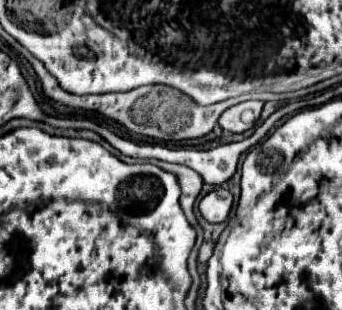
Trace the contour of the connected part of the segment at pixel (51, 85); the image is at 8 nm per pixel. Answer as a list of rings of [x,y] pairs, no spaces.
[[[31,54],[25,56],[29,60],[29,64],[33,66],[35,74],[41,80],[43,92],[45,96],[53,98],[55,102],[63,104],[63,106],[71,106],[77,110],[93,110],[99,112],[115,122],[119,122],[121,126],[125,126],[127,130],[141,134],[141,136],[149,136],[149,138],[157,138],[157,140],[187,140],[187,138],[201,138],[203,134],[211,132],[213,126],[217,124],[219,116],[223,110],[227,110],[233,104],[243,102],[241,96],[231,98],[231,100],[223,100],[219,104],[211,104],[211,106],[199,106],[195,104],[189,96],[185,96],[183,92],[171,88],[171,86],[163,86],[163,84],[149,84],[149,86],[139,86],[135,90],[129,92],[121,92],[121,94],[99,94],[99,96],[77,96],[77,94],[69,94],[65,90],[59,88],[57,80],[47,72],[47,68],[33,58]]]

